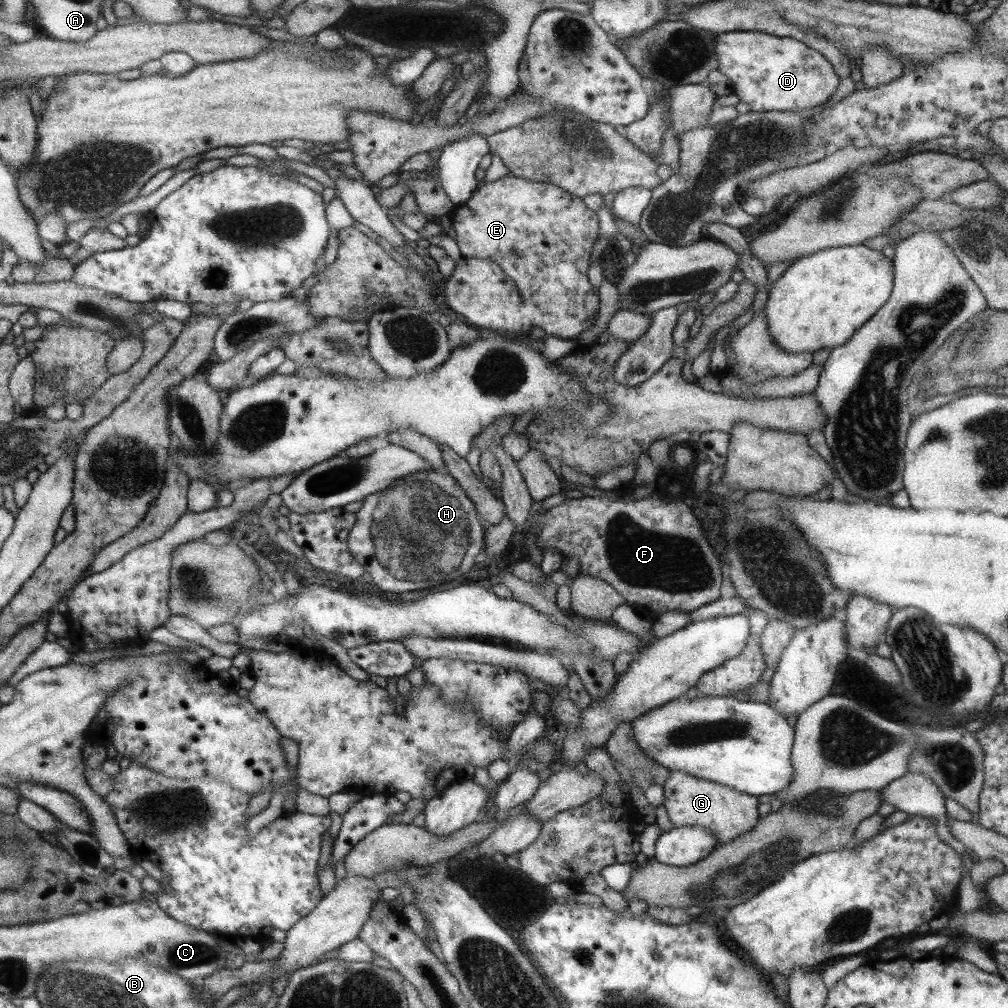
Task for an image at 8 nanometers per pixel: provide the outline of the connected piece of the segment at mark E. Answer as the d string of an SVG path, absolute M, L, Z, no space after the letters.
M512 174L485 183L482 187L478 187L474 194L462 204L462 218L458 218L458 246L462 256L468 258L480 258L480 260L492 260L496 262L514 282L516 282L525 306L530 310L530 320L533 326L542 328L546 334L554 335L563 339L576 339L584 330L591 328L592 315L599 312L600 308L600 292L592 286L590 278L588 278L588 269L590 266L590 256L592 247L599 238L598 213L591 208L586 207L583 198L570 194L567 190L561 189L559 186L548 182L534 182L525 178L520 178Z

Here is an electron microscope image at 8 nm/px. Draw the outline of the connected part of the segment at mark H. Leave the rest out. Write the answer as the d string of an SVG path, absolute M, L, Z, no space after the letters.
M420 470L414 477L396 478L385 490L364 499L364 505L355 515L356 522L348 537L349 552L371 574L372 582L386 592L422 590L428 588L428 582L430 586L452 582L452 578L470 572L474 558L484 550L485 523L479 518L475 503L446 471Z

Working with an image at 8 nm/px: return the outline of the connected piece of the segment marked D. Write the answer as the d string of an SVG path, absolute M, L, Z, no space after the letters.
M733 31L717 34L713 48L718 59L717 69L728 76L732 92L738 95L740 101L749 104L752 111L806 111L830 100L841 82L832 63L822 53L794 38L764 32Z

